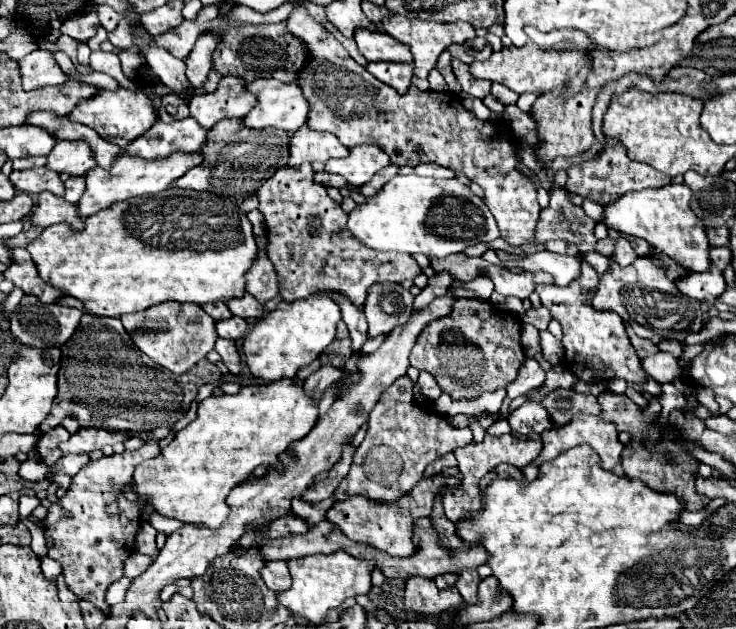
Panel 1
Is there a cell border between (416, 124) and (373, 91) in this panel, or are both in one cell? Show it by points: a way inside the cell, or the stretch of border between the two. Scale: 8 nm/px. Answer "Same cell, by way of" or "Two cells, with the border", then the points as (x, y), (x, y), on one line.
Same cell, by way of (390, 107)

